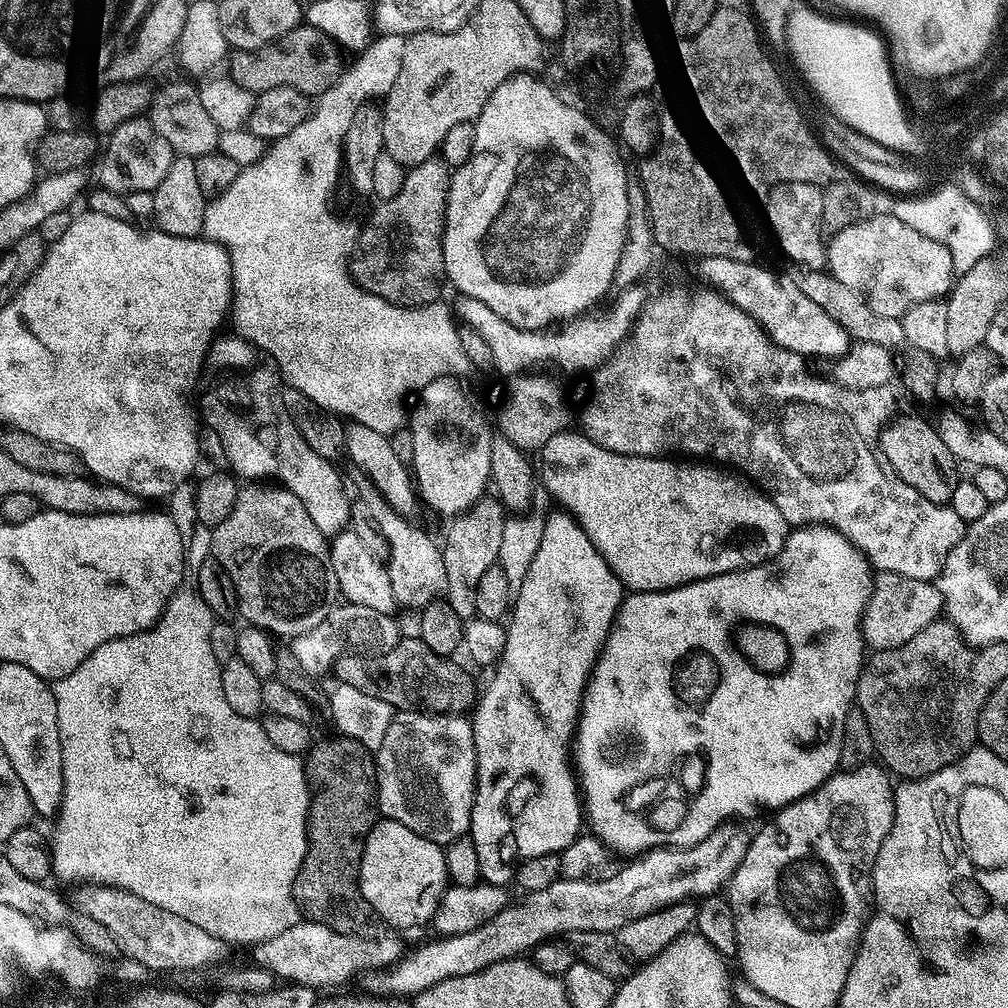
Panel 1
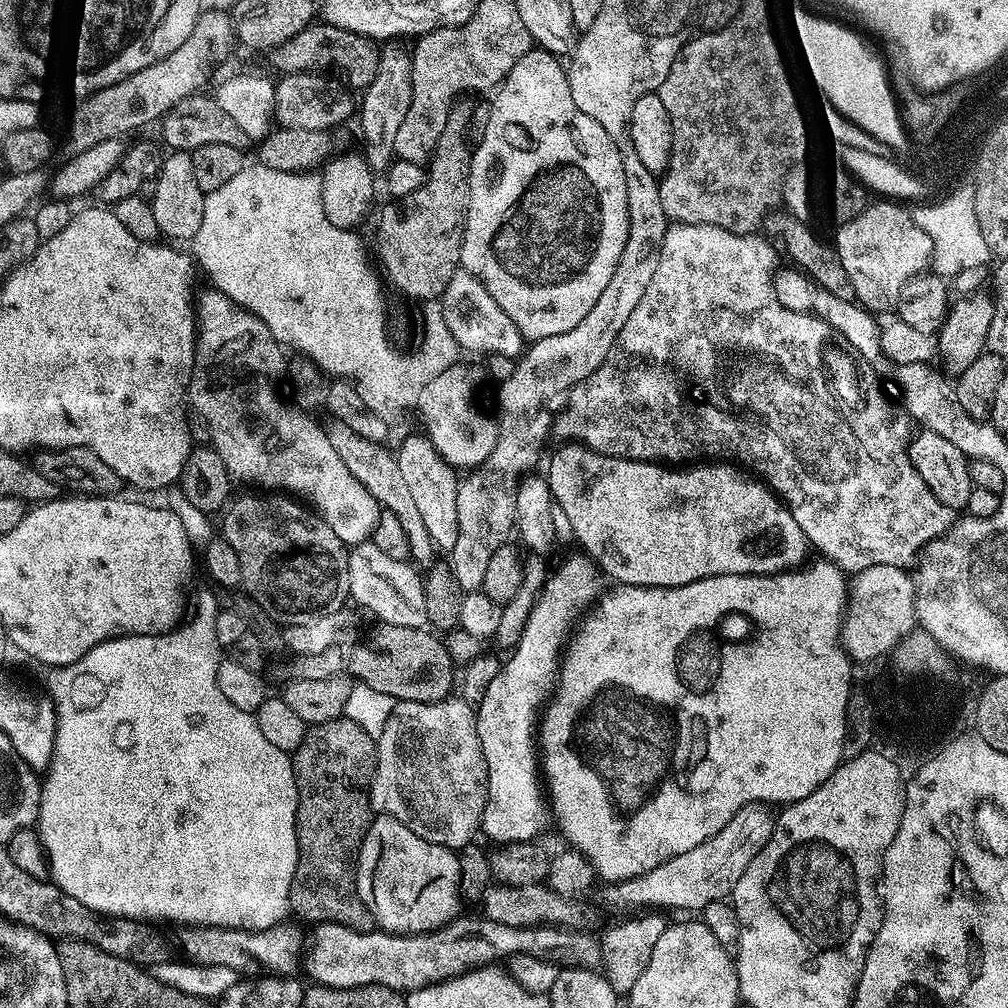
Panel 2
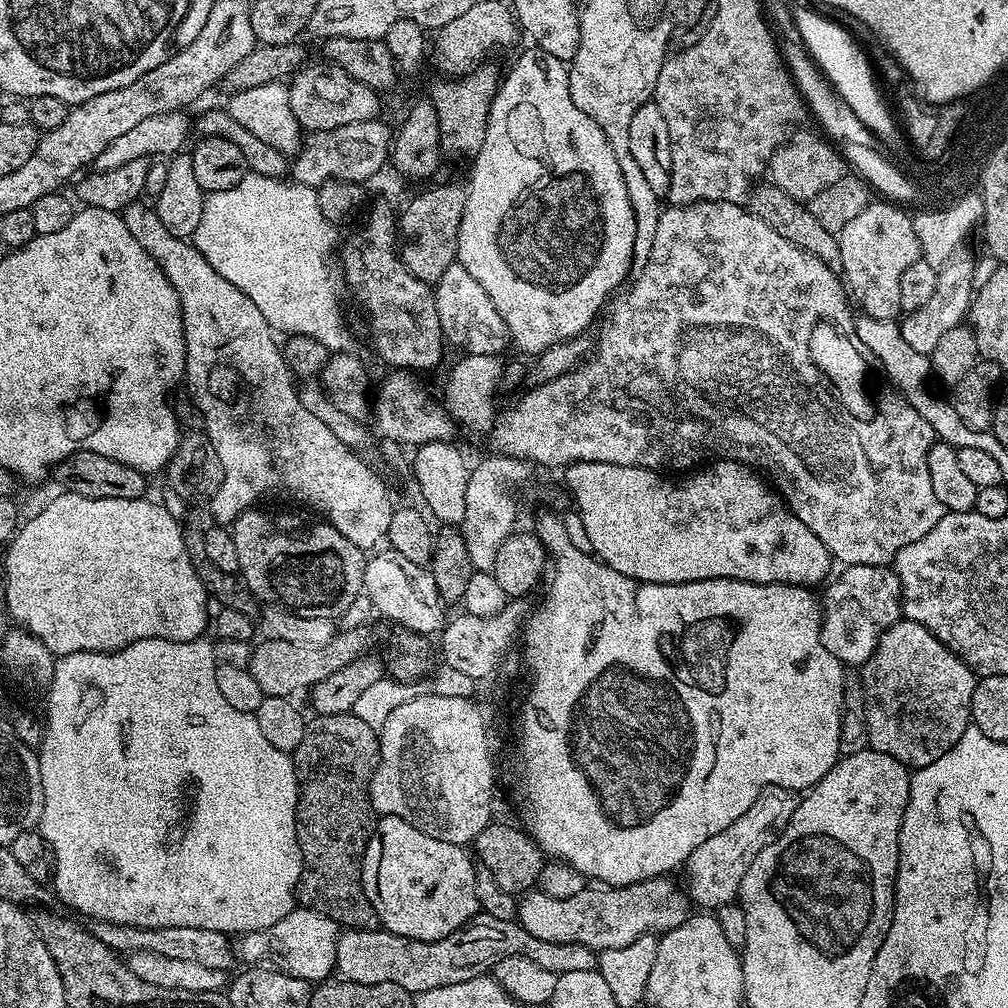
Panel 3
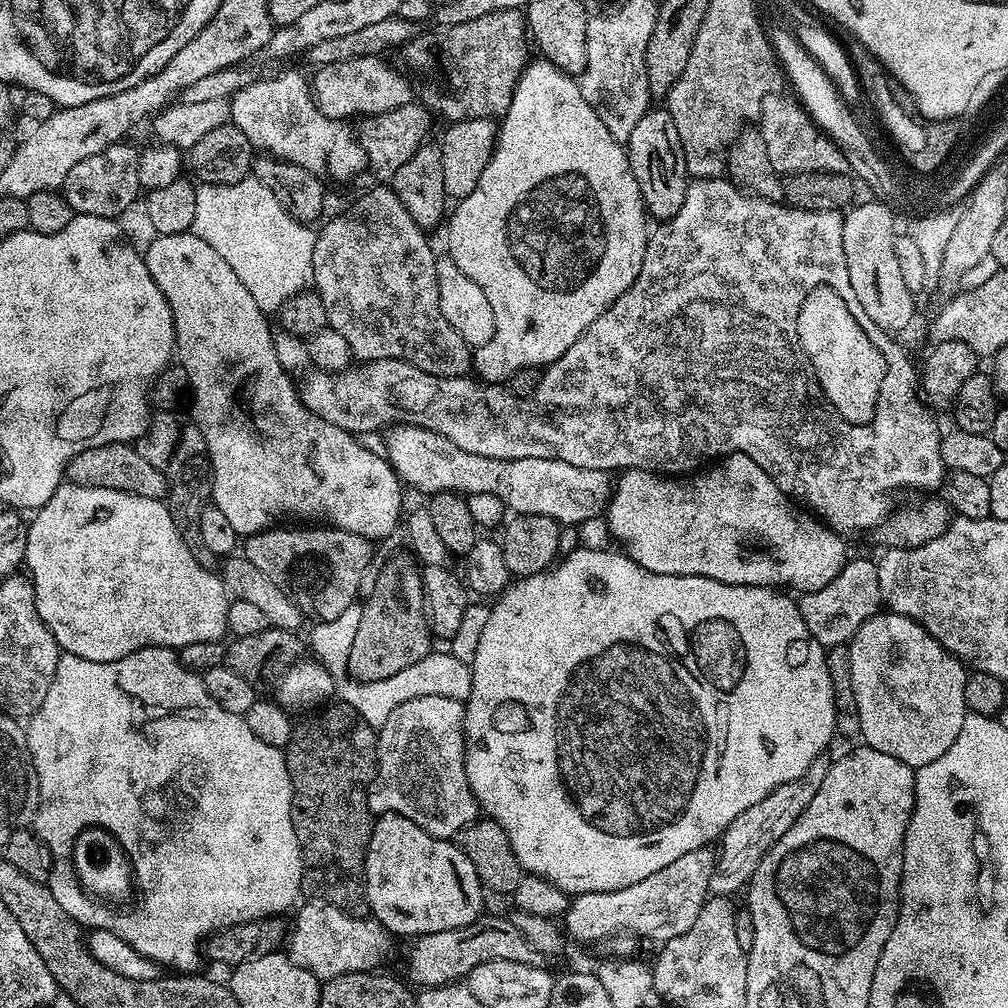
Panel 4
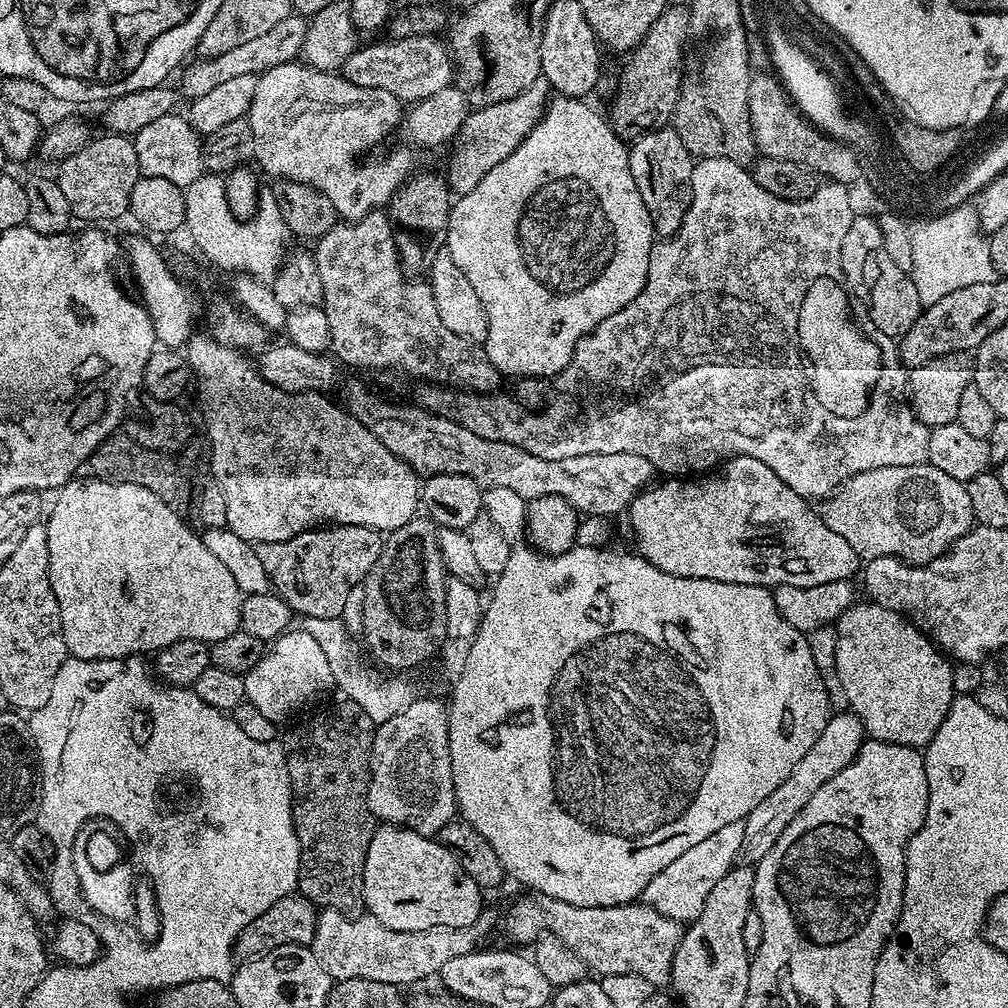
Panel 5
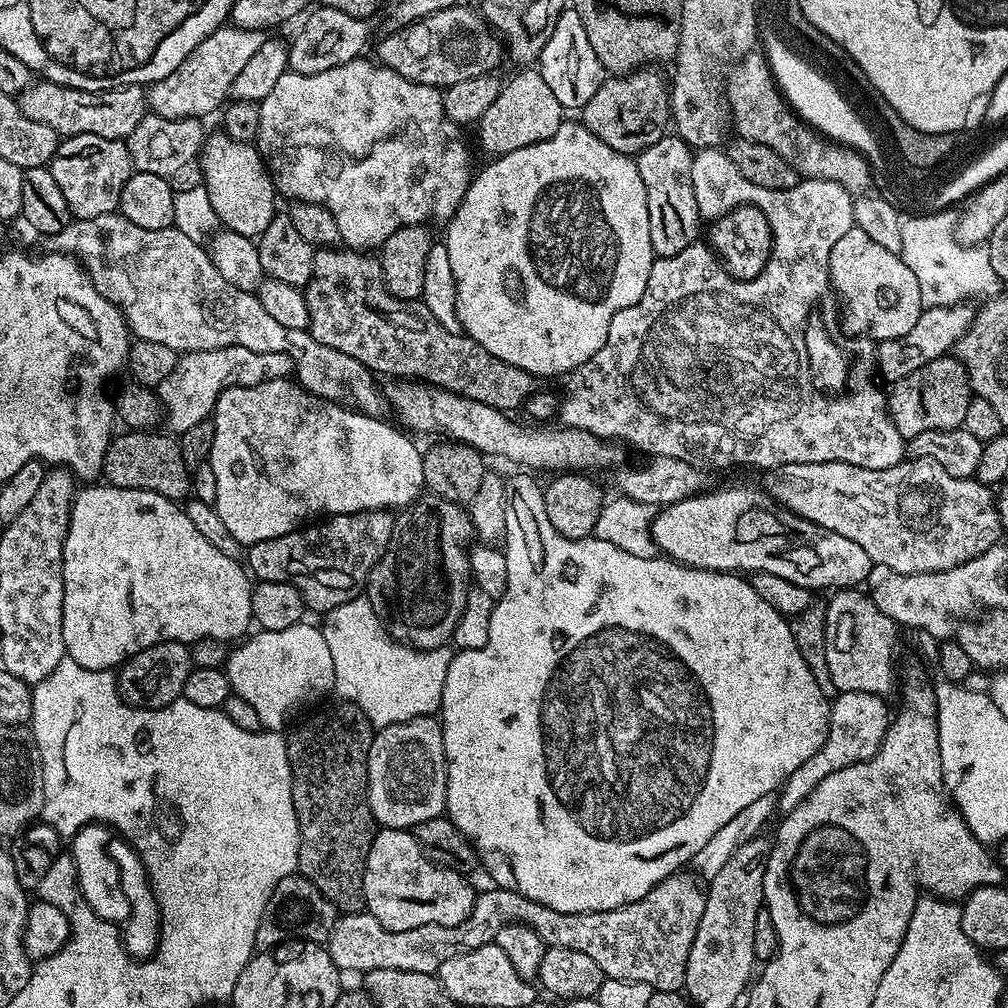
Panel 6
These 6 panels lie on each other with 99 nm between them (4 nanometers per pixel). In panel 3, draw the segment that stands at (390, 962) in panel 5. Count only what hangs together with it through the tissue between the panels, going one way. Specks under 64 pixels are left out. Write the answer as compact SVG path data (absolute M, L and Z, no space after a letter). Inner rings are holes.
M303 906L293 907L286 918L274 922L274 926L263 932L245 932L235 941L234 952L252 966L257 962L267 962L271 967L290 974L299 980L323 982L333 975L336 967L336 942L341 929L329 916Z

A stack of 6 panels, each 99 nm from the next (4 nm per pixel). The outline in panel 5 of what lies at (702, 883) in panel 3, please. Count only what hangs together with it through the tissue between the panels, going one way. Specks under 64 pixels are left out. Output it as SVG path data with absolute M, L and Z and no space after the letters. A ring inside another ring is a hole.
M849 710L829 715L826 730L818 734L818 742L808 745L802 762L798 762L798 766L790 770L790 778L786 778L786 782L782 782L782 786L778 786L778 790L774 790L770 798L762 798L762 802L758 802L758 806L754 806L754 810L750 810L750 814L744 817L743 855L749 856L752 862L761 860L770 850L770 846L774 846L774 842L782 838L782 830L786 830L786 826L794 822L802 806L806 806L806 802L814 798L817 790L826 786L826 782L830 782L830 778L834 778L838 770L852 764L852 760L865 740L864 726L855 712Z

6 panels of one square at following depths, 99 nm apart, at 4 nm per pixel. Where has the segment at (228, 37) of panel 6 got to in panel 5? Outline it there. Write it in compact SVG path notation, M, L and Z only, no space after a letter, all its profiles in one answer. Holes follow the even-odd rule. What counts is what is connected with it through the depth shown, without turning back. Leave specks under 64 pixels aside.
M290 15L282 22L278 22L278 26L266 30L266 34L261 34L259 38L253 38L251 42L242 42L242 46L238 46L226 54L197 59L197 64L189 63L183 69L183 72L185 71L185 94L188 95L188 98L195 98L214 90L214 86L218 86L218 82L226 82L226 78L256 76L261 72L265 72L266 69L273 68L279 64L293 63L301 55L308 23L309 21L303 15Z

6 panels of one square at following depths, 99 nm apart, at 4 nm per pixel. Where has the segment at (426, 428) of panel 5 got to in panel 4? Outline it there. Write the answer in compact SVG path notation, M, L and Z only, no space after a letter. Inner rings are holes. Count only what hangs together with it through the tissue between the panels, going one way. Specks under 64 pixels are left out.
M397 424L389 427L386 435L388 435L386 459L409 489L417 488L420 492L428 492L427 494L453 492L463 494L465 497L474 494L494 494L494 498L498 498L507 511L509 508L509 513L522 516L545 516L555 520L561 526L583 526L582 524L594 519L599 512L601 515L607 509L608 497L611 496L614 487L609 473L602 470L570 466L570 462L550 458L514 458L513 460L482 458L482 454L462 450L454 446L454 442L450 442L445 436L413 424Z

